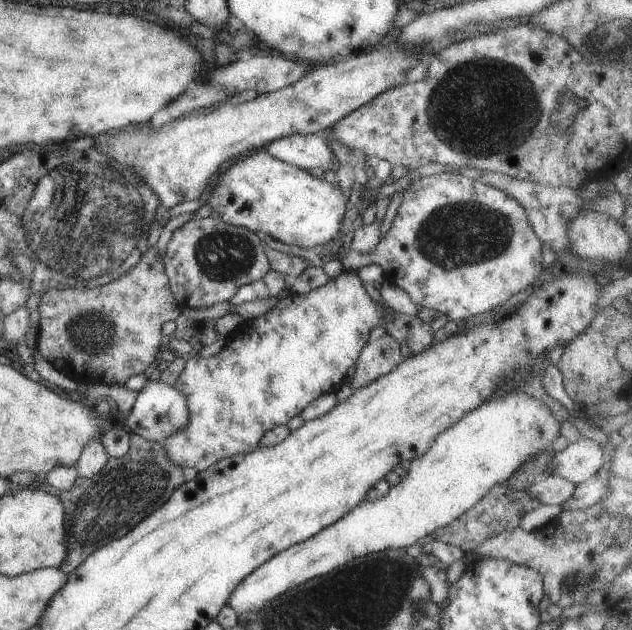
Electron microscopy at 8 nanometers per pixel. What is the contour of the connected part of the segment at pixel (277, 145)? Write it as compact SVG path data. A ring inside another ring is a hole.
M315 133L290 135L266 142L263 151L286 164L308 171L312 168L331 170L334 164L331 148Z

